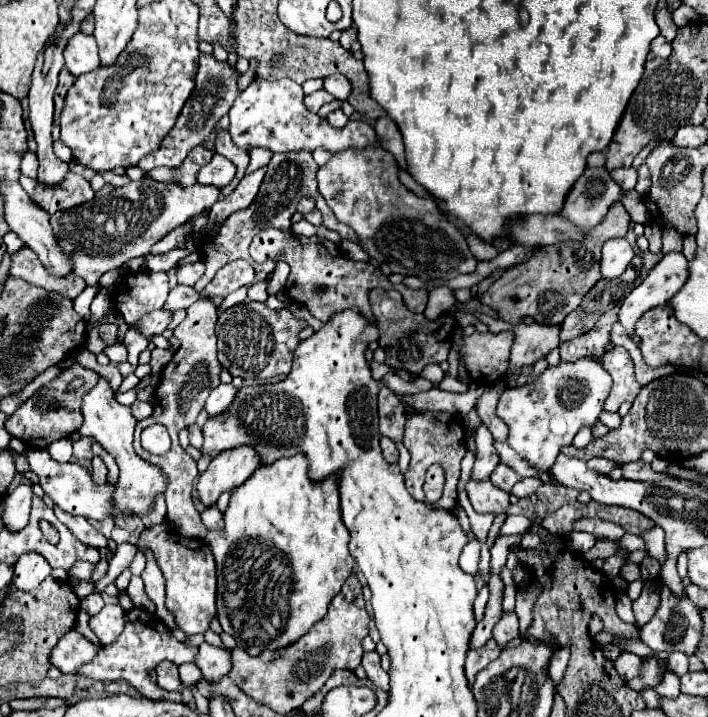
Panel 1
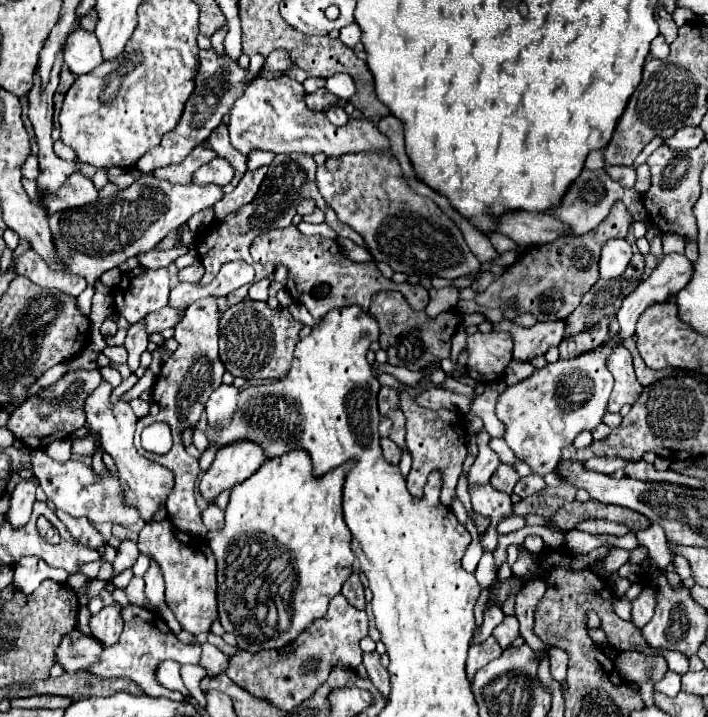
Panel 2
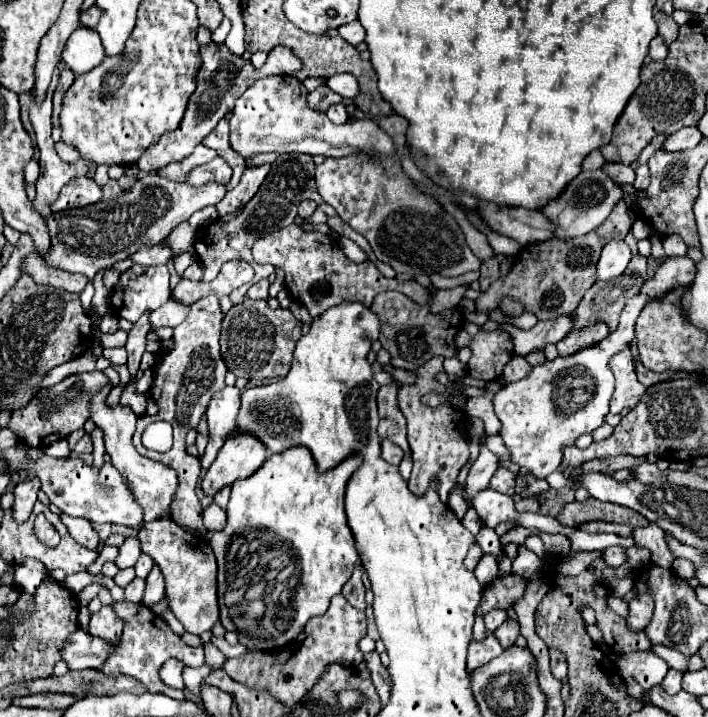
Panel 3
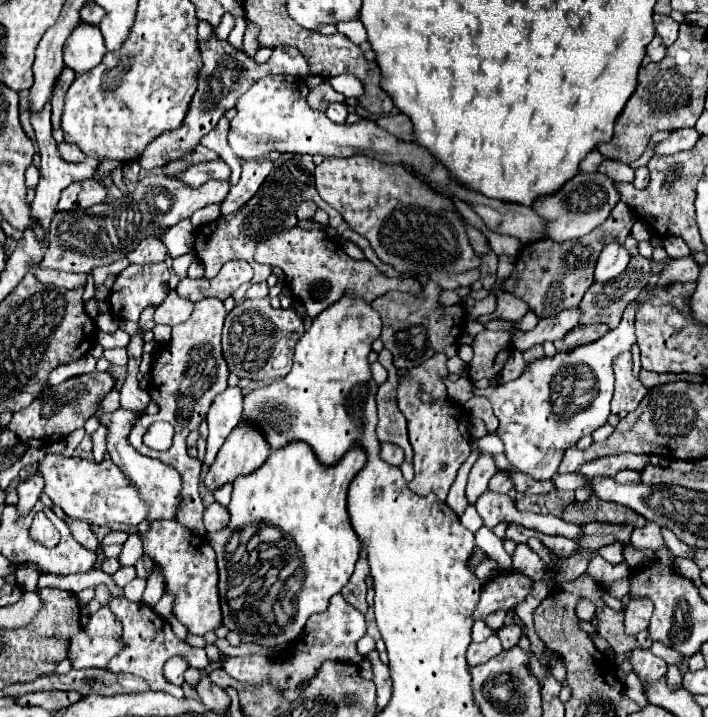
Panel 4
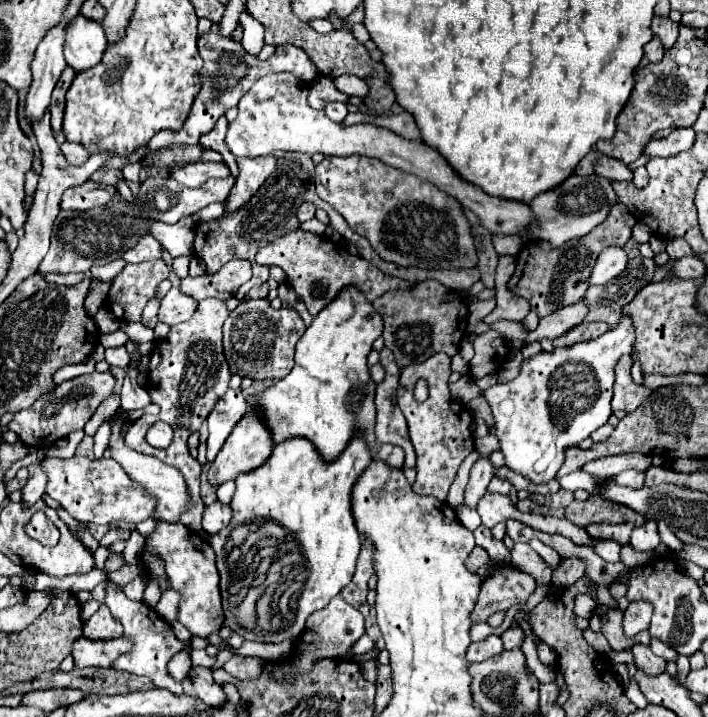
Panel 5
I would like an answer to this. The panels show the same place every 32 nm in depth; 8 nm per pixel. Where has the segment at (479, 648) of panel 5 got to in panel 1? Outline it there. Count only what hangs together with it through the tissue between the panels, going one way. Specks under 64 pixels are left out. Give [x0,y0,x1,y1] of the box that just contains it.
[464,640,500,686]

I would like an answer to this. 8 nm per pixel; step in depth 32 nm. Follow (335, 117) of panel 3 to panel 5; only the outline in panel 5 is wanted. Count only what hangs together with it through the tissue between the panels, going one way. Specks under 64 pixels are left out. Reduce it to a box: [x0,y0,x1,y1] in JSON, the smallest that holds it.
[326,102,348,122]

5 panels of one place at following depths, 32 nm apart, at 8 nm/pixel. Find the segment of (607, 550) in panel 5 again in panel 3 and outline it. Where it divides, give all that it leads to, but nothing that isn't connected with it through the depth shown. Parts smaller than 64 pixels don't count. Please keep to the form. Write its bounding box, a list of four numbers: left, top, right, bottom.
[604,546,626,568]

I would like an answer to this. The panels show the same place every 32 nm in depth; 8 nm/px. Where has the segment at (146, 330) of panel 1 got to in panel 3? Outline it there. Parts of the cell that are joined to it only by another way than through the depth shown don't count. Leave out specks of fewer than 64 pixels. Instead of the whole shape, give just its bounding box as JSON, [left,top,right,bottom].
[150,300,190,330]

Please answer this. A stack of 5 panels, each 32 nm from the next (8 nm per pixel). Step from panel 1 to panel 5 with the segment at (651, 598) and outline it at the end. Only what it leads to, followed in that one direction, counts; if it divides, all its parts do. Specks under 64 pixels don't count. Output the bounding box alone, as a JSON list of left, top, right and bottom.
[624,600,652,636]

